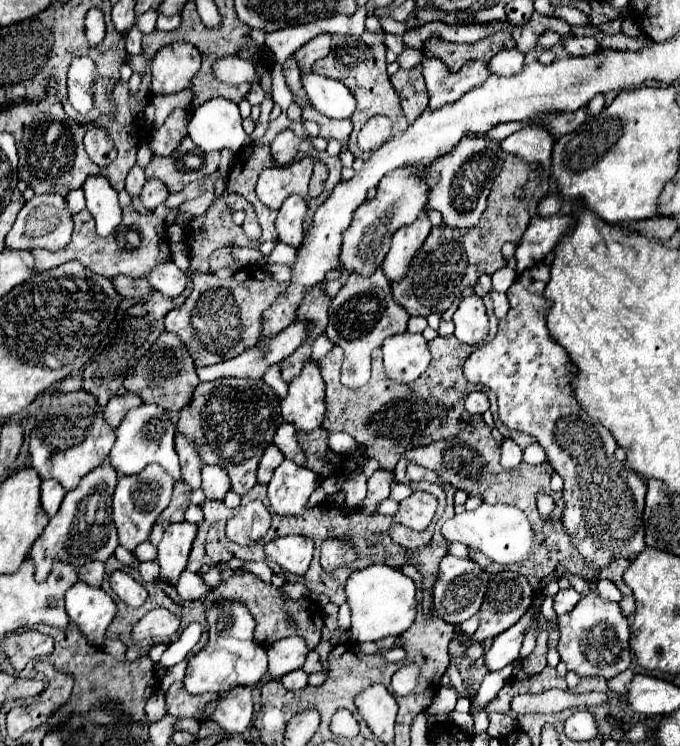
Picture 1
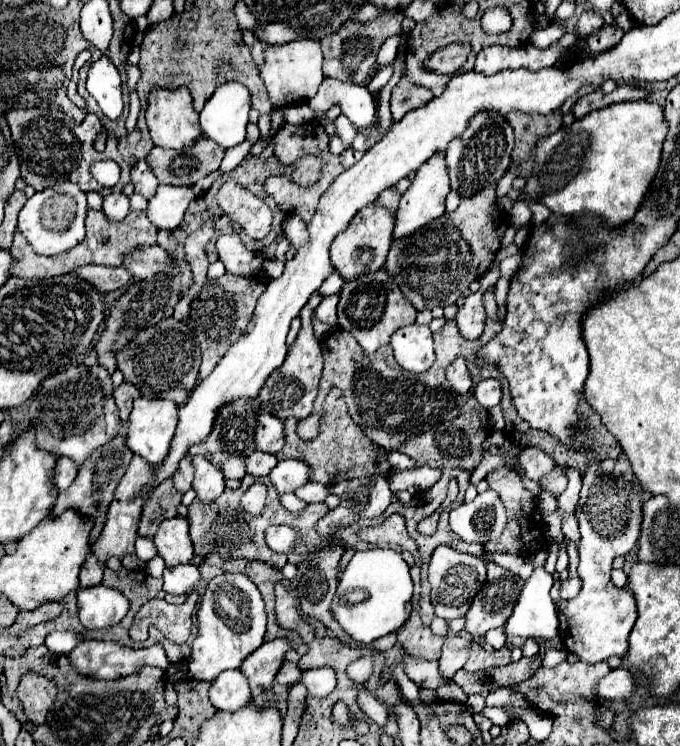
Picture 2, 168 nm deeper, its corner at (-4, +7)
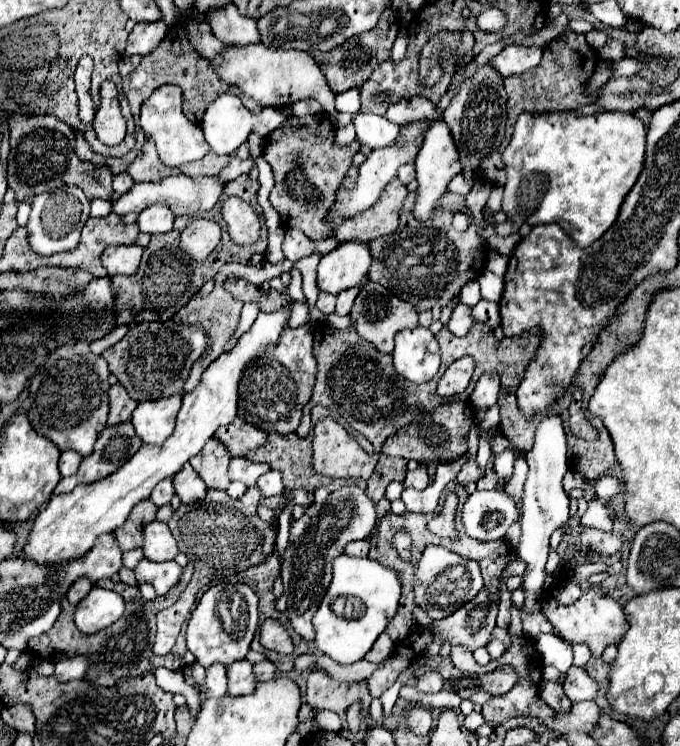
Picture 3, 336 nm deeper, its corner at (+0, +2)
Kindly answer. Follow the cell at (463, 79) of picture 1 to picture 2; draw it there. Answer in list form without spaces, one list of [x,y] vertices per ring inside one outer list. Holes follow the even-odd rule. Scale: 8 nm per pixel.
[[[569,32],[559,42],[551,44],[549,48],[541,50],[533,44],[527,44],[525,48],[505,48],[505,46],[489,46],[477,54],[475,70],[483,74],[495,74],[507,68],[529,68],[529,70],[541,70],[547,66],[555,66],[559,56],[569,50],[579,38]]]

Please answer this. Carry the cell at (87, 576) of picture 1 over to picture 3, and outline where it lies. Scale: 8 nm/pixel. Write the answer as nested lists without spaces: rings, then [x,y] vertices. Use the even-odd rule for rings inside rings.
[[[79,577],[67,591],[67,599],[71,605],[77,605],[89,591],[93,589],[93,583],[87,577]]]

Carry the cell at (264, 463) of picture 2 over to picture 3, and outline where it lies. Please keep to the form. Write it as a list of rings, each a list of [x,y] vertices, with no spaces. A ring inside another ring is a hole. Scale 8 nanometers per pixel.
[[[233,457],[231,463],[229,463],[229,479],[231,481],[235,481],[235,479],[243,481],[247,487],[255,485],[257,479],[267,471],[271,471],[269,465],[255,463],[255,461],[247,459],[247,457]]]

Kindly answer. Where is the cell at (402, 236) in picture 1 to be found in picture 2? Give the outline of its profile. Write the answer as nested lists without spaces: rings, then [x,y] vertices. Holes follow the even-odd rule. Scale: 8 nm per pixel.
[[[441,152],[441,156],[433,156],[433,160],[429,160],[429,164],[421,164],[421,168],[417,170],[411,188],[403,194],[397,214],[395,214],[395,230],[393,236],[401,238],[401,236],[409,236],[413,234],[417,228],[429,224],[429,220],[441,218],[445,214],[445,198],[449,194],[449,170],[445,168],[445,152]]]

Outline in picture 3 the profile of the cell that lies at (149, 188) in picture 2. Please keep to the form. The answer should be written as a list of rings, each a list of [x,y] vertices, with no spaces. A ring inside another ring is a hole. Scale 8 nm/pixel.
[[[119,173],[119,175],[113,177],[113,189],[117,193],[127,193],[133,187],[133,183],[135,181],[129,177],[129,173]]]

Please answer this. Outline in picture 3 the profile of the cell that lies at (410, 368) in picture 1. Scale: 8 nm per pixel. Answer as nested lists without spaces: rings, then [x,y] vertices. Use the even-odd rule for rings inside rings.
[[[429,327],[403,329],[395,335],[393,365],[395,371],[407,381],[429,381],[437,373],[439,363],[439,345]]]

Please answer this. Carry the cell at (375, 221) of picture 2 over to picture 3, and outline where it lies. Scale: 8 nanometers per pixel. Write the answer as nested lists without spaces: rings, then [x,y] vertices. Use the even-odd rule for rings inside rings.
[[[365,241],[339,243],[337,249],[321,257],[317,285],[327,293],[341,293],[367,281],[373,255]]]

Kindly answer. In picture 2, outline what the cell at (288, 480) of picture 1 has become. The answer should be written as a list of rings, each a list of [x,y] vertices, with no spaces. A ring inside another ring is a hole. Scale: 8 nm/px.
[[[283,460],[269,474],[269,480],[277,492],[293,492],[297,486],[307,484],[307,478],[309,468],[299,460]]]

